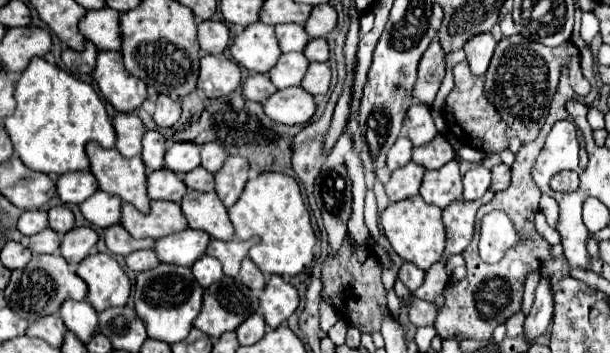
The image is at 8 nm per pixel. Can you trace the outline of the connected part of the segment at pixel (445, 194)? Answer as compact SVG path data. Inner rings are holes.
M449 162L441 170L427 170L423 176L421 184L421 198L427 204L433 204L437 208L445 208L451 202L459 200L463 192L461 186L461 172L459 172L459 162Z

